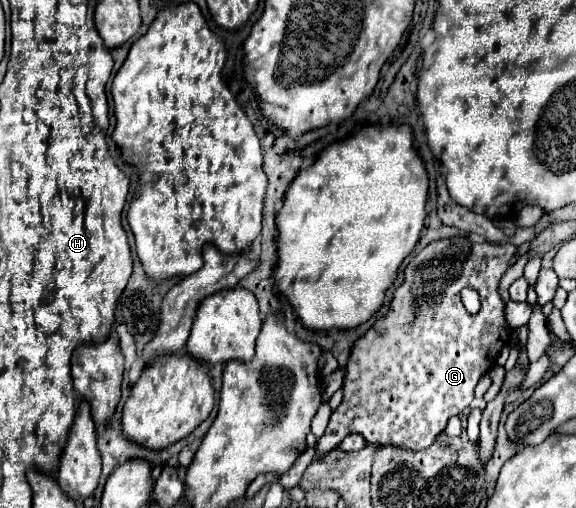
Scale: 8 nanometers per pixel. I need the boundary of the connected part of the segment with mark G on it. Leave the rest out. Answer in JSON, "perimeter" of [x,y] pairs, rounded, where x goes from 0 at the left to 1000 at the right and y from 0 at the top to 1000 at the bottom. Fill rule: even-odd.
{"perimeter":[[[790,465],[780,472],[759,472],[748,476],[745,484],[738,484],[703,528],[703,551],[700,559],[686,571],[679,602],[672,610],[672,618],[661,626],[661,634],[651,634],[634,661],[627,661],[623,669],[616,669],[613,685],[609,685],[609,701],[606,701],[606,728],[599,720],[599,748],[595,748],[595,787],[589,795],[589,803],[575,815],[571,839],[564,846],[564,854],[554,862],[550,878],[547,878],[547,906],[554,906],[557,898],[564,898],[568,890],[582,886],[589,878],[589,870],[606,858],[606,854],[627,854],[641,874],[655,874],[655,878],[689,878],[689,882],[703,882],[703,886],[738,886],[741,878],[748,878],[755,870],[755,862],[769,850],[776,827],[783,819],[800,815],[807,803],[814,803],[814,795],[821,791],[821,764],[832,752],[832,744],[839,736],[845,736],[859,717],[863,717],[863,701],[866,693],[880,681],[880,673],[887,669],[887,650],[877,634],[877,598],[863,575],[866,551],[877,539],[877,531],[884,528],[884,512],[894,500],[894,484],[891,480],[818,480],[818,472],[811,465]],[[800,567],[825,567],[835,583],[835,610],[828,618],[814,618],[800,594]]]}

